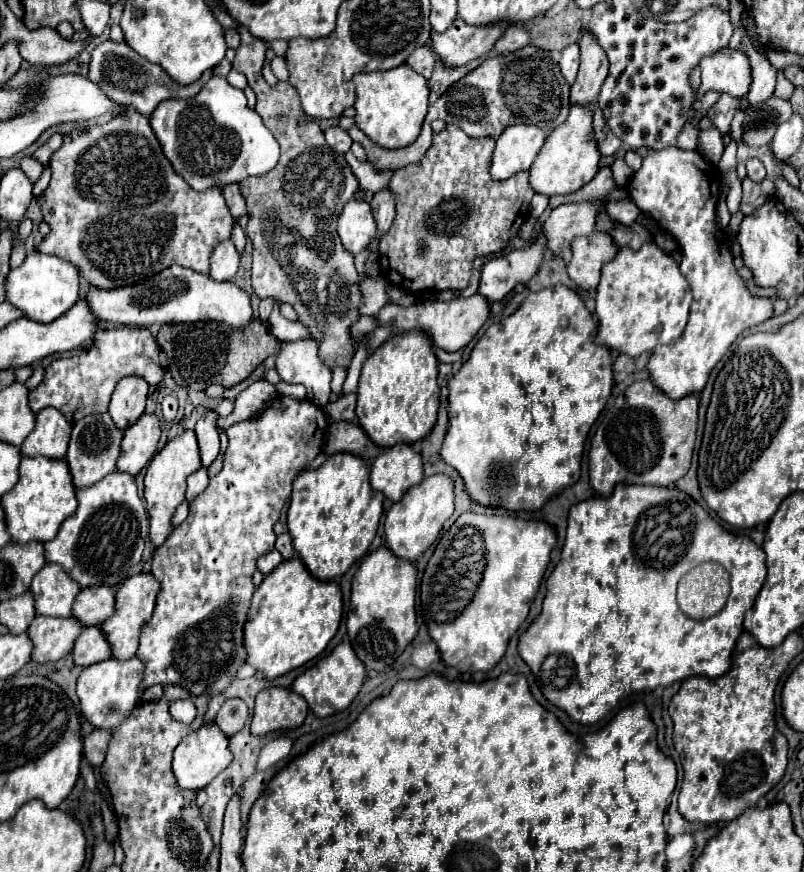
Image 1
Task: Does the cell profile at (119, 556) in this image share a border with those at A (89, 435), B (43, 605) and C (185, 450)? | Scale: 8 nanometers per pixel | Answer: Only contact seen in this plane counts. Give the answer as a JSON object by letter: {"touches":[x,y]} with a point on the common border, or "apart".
{"A":{"touches":[98,481]},"B":{"touches":[66,573]},"C":{"touches":[148,518]}}

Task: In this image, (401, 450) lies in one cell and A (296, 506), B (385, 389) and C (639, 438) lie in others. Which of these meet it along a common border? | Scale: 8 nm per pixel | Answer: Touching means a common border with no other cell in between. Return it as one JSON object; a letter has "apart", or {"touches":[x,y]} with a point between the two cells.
{"A":{"touches":[371,486]},"B":{"touches":[395,445]},"C":"apart"}

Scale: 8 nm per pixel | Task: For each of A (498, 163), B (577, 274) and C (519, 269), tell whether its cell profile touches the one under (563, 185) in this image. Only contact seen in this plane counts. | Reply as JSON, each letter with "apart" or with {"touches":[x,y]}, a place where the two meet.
{"A":{"touches":[537,153]},"B":"apart","C":"apart"}

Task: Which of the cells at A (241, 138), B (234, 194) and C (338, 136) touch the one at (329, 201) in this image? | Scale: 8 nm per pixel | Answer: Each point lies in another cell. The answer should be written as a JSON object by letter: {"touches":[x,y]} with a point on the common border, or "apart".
{"A":{"touches":[277,143]},"B":{"touches":[243,197]},"C":{"touches":[329,145]}}

